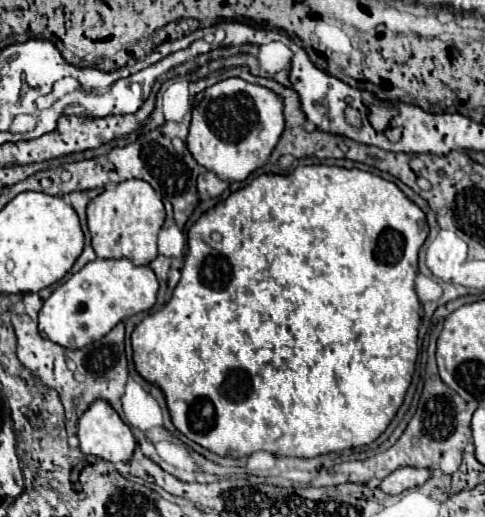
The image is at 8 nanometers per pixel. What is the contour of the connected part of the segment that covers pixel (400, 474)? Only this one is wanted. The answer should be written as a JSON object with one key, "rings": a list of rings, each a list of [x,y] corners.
{"rings":[[[402,467],[402,469],[396,469],[394,473],[390,473],[382,483],[380,483],[380,489],[388,495],[398,495],[406,489],[412,489],[412,487],[420,487],[428,481],[428,477],[432,475],[432,469],[430,467]]]}

